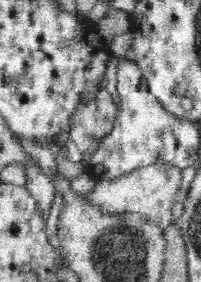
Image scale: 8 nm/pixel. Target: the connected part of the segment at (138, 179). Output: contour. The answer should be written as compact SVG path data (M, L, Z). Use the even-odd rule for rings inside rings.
M162 163L148 166L140 171L133 171L124 177L109 180L105 176L95 177L95 185L89 193L76 193L76 199L82 205L97 209L108 217L121 217L129 213L144 219L144 223L153 224L161 232L167 230L173 220L172 208L182 185L183 168Z

